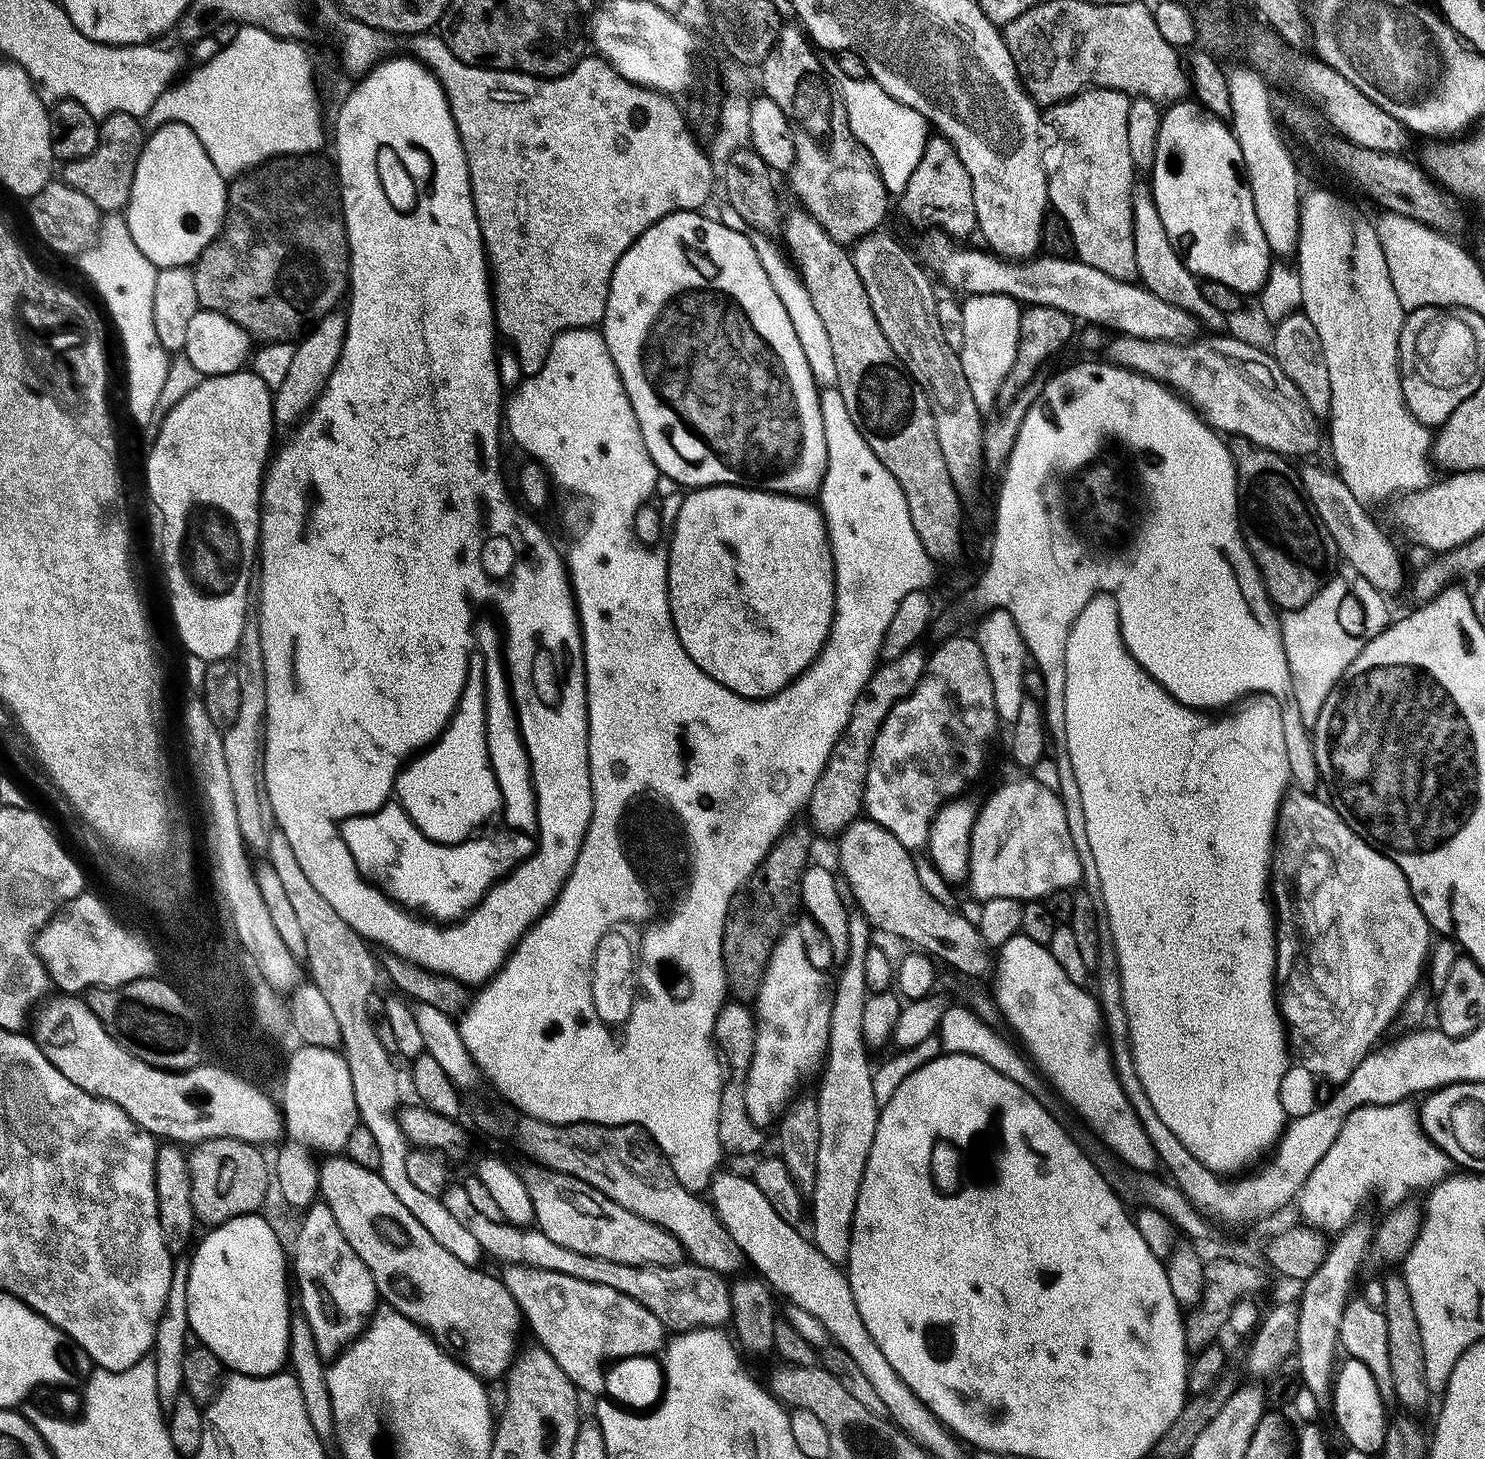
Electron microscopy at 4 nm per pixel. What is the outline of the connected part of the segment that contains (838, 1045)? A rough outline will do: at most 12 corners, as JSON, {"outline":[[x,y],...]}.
{"outline":[[849,907],[817,1091],[812,1241],[848,1259],[880,1105],[862,1034],[874,936]]}

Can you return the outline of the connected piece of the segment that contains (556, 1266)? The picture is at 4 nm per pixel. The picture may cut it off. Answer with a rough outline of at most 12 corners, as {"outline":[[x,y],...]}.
{"outline":[[464,1185],[446,1210],[485,1257],[642,1302],[672,1334],[723,1329],[729,1281],[700,1264],[623,1264],[486,1218]]}

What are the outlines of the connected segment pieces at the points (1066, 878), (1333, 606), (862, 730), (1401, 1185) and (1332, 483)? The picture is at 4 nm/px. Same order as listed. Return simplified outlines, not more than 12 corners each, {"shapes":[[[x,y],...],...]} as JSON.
{"shapes":[[[1012,780],[982,804],[966,884],[977,901],[1075,889],[1057,793]],[[1333,575],[1284,612],[1296,712],[1309,729],[1365,644],[1338,623],[1350,586]],[[913,646],[872,673],[806,805],[817,837],[861,815],[886,714],[918,686]],[[1411,1103],[1360,1105],[1298,1197],[1337,1234],[1453,1171]],[[1331,469],[1304,492],[1337,553],[1384,596],[1405,587],[1395,548]]]}

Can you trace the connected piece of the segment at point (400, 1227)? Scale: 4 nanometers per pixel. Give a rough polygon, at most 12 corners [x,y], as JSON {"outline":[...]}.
{"outline":[[321,1159],[319,1195],[379,1299],[488,1382],[520,1308],[430,1238],[379,1171]]}

